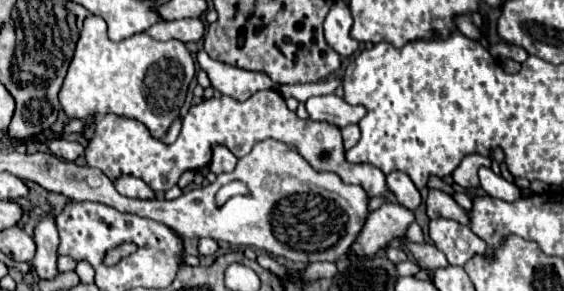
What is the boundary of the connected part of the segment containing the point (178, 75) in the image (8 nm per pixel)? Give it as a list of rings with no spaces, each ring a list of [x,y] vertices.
[[[89,16],[69,64],[59,102],[69,120],[87,120],[105,114],[135,118],[147,126],[153,138],[161,140],[179,116],[193,76],[193,58],[181,40],[159,42],[141,32],[121,42],[111,42],[105,20]]]

